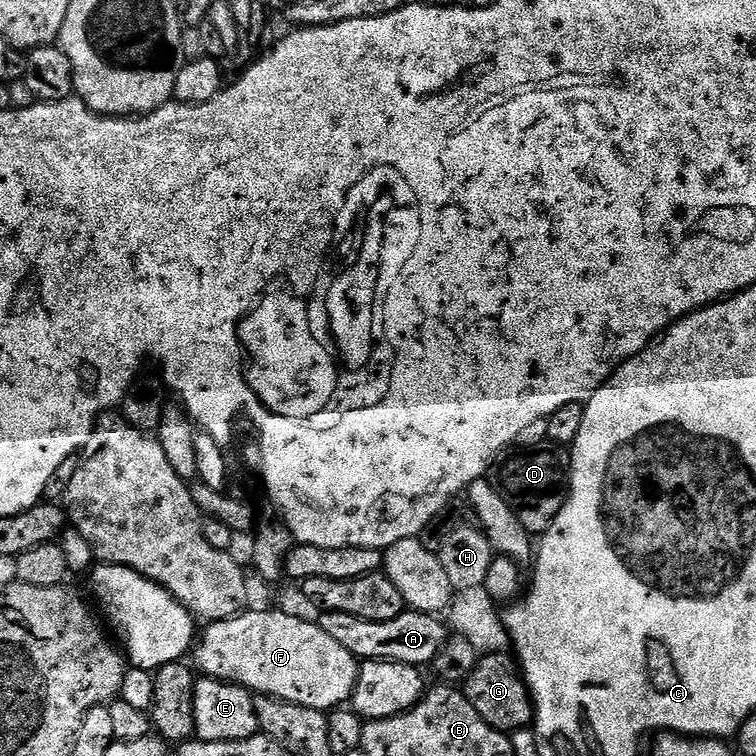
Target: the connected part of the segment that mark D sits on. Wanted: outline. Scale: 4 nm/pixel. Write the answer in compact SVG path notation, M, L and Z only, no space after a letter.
M545 442L509 451L491 469L490 479L498 494L506 498L510 510L518 514L518 522L522 522L524 529L529 534L543 534L562 510L571 466L572 458L567 447Z

